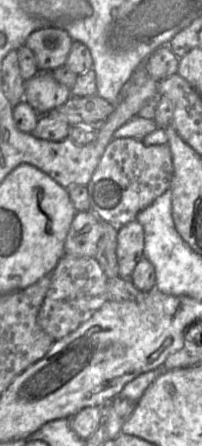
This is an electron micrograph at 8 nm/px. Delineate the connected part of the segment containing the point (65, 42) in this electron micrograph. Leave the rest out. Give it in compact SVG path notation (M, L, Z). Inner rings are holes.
M46 25L32 32L25 46L35 55L41 71L65 66L73 40L63 26Z

